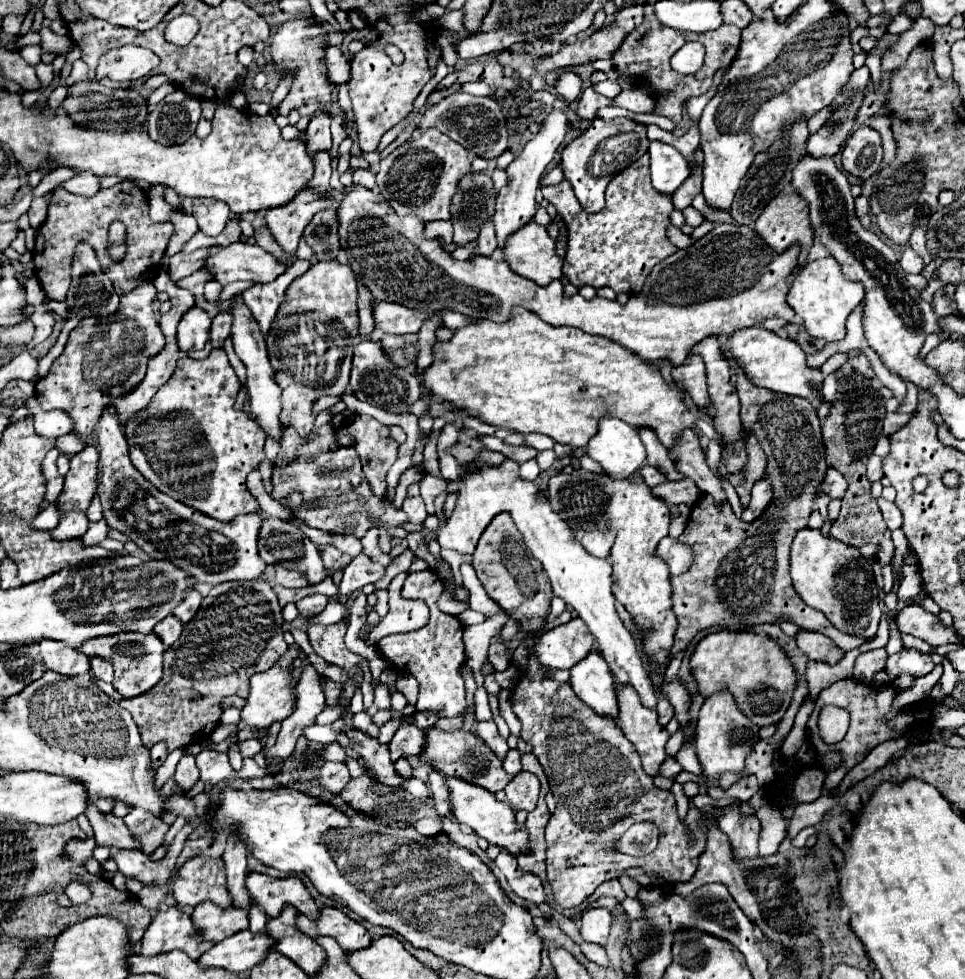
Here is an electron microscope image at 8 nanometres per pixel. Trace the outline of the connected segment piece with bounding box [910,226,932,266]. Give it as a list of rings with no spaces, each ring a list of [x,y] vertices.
[[[914,228],[914,232],[912,232],[912,236],[910,236],[910,248],[918,254],[918,256],[922,256],[924,260],[924,266],[932,260],[932,256],[926,252],[926,242],[924,242],[926,238],[924,238],[924,228]]]

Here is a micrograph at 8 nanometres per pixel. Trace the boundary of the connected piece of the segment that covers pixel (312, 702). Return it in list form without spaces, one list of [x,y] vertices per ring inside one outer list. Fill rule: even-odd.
[[[304,656],[302,676],[300,676],[298,684],[294,686],[294,696],[296,696],[294,712],[286,720],[282,720],[282,728],[278,732],[276,744],[266,752],[266,762],[268,762],[270,774],[280,772],[280,768],[270,766],[272,758],[286,760],[294,750],[296,738],[302,736],[304,728],[312,726],[316,716],[326,708],[324,692],[322,692],[322,686],[320,686],[320,674],[316,672],[316,668],[308,660],[308,656]]]

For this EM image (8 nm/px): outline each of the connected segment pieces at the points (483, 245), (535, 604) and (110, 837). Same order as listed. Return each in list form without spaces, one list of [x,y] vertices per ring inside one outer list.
[[[486,220],[486,226],[480,228],[478,234],[478,252],[484,256],[490,256],[496,250],[496,236],[494,236],[494,226],[492,220]]]
[[[500,512],[498,516],[494,516],[494,520],[488,524],[482,538],[478,540],[472,558],[472,566],[488,596],[498,602],[510,614],[510,618],[518,620],[520,624],[528,624],[522,626],[524,630],[538,632],[550,612],[550,600],[554,594],[550,588],[550,580],[546,580],[542,564],[538,564],[538,560],[534,560],[530,550],[526,548],[522,534],[518,532],[510,514]]]
[[[94,802],[86,804],[84,814],[88,816],[88,822],[94,830],[94,840],[98,848],[138,848],[138,842],[132,838],[130,830],[122,822],[122,818],[116,818],[112,814],[102,814]]]

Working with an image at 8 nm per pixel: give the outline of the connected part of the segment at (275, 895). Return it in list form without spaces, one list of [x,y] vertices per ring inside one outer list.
[[[250,872],[246,876],[246,890],[254,904],[262,908],[270,918],[278,916],[286,904],[292,904],[298,912],[312,920],[318,918],[318,906],[298,876],[272,878],[266,874]]]

